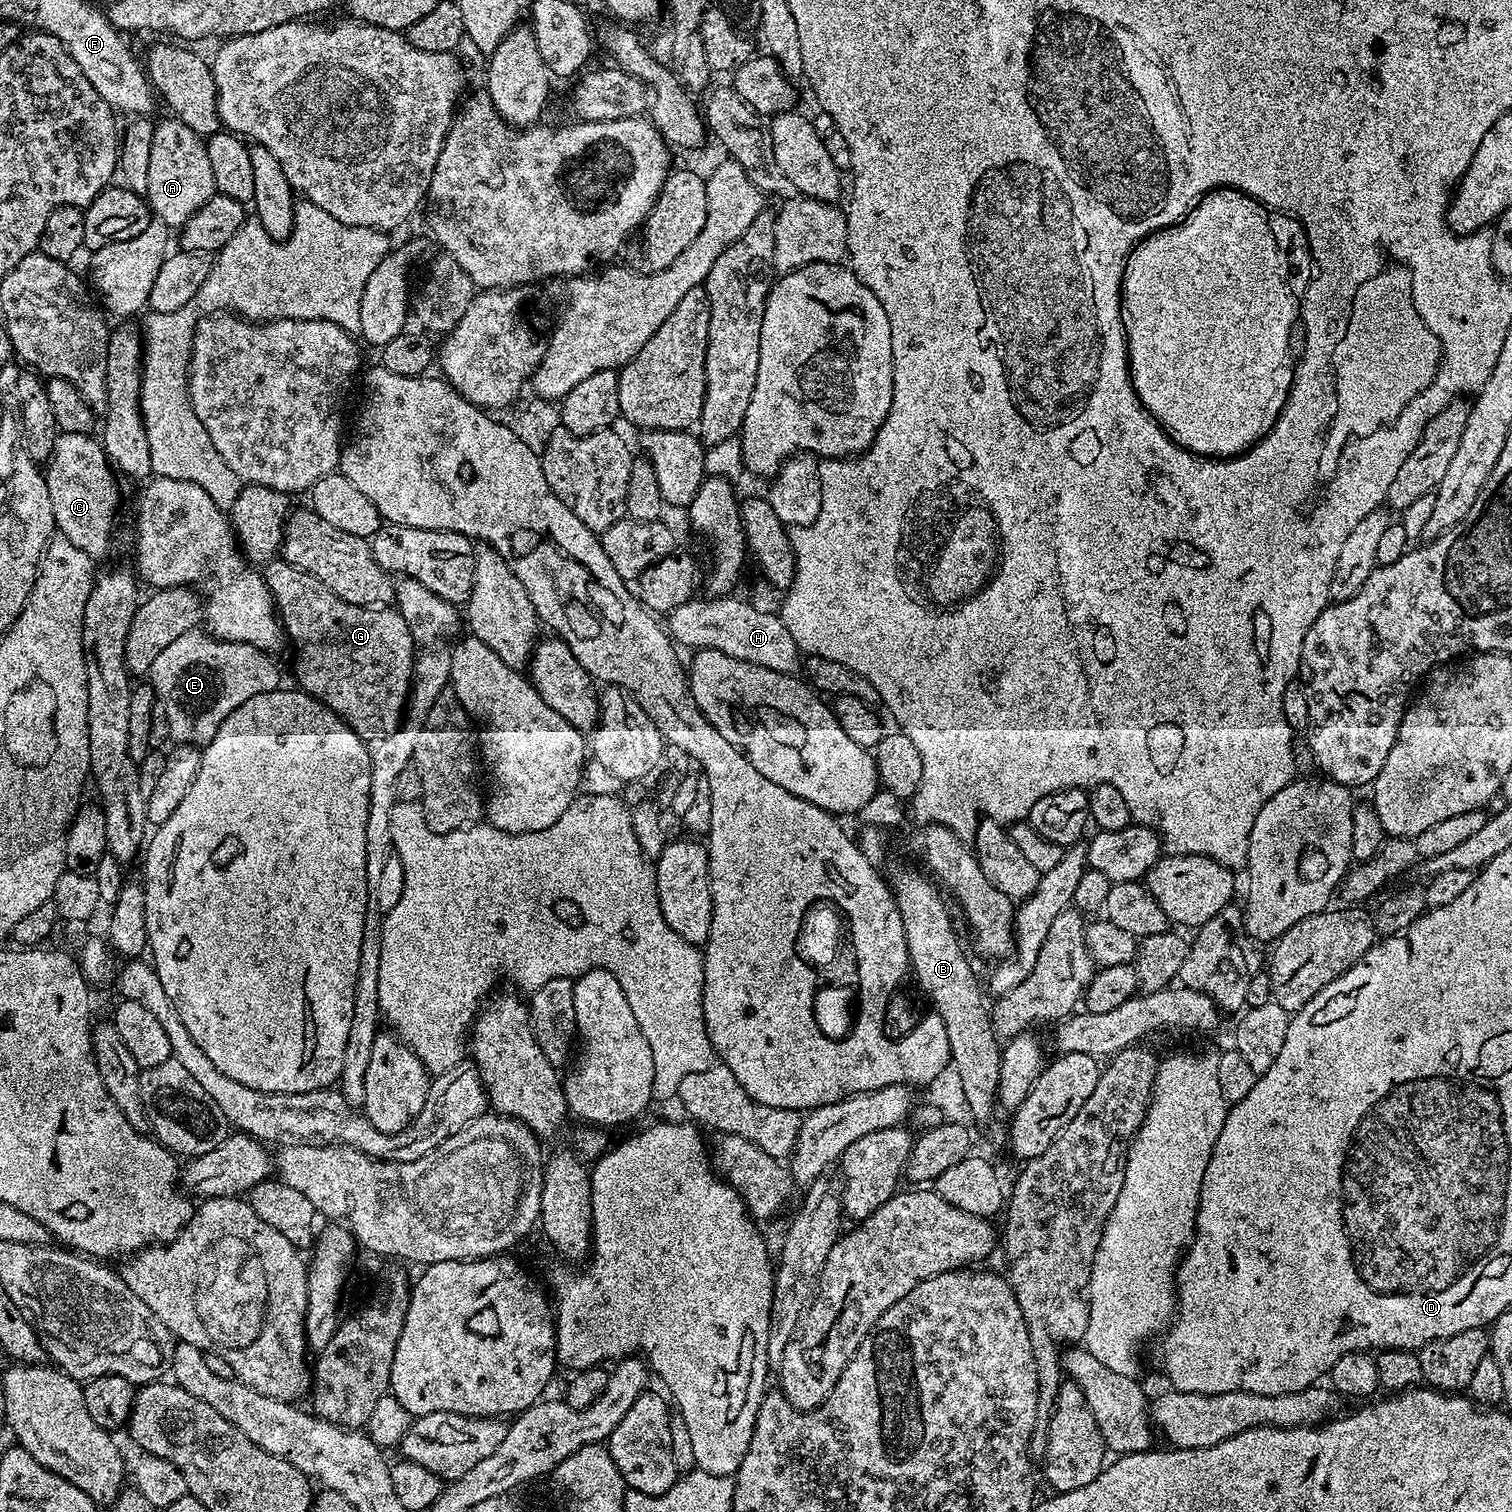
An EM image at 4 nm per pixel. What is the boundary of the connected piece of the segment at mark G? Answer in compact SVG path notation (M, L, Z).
M273 558L267 561L263 565L262 575L272 595L272 601L276 603L276 610L287 639L290 641L290 644L292 640L293 646L296 647L296 680L300 683L297 684L299 691L308 693L315 700L321 700L330 711L335 712L337 716L341 716L346 722L346 726L350 726L354 730L354 734L358 734L360 739L365 742L375 742L380 737L388 736L394 729L400 727L404 709L408 707L408 694L412 691L414 657L418 652L418 648L415 648L417 645L414 643L414 637L410 626L406 622L406 618L402 618L402 614L397 612L395 607L392 606L377 606L375 608L360 606L360 610L340 610L341 614L334 616L334 610L326 610L328 608L326 606L326 591L324 592L324 600L318 600L320 588L318 588L318 582L314 582L314 577L308 575L306 572L298 574L298 568L286 563L283 558Z

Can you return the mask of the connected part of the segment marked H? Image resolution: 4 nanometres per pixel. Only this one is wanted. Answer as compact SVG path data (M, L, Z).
M736 594L703 599L690 599L667 613L666 631L677 645L685 644L688 650L722 650L722 654L730 654L730 658L738 658L754 666L766 666L766 670L775 672L796 674L801 671L802 653L775 611L763 612L739 600Z

